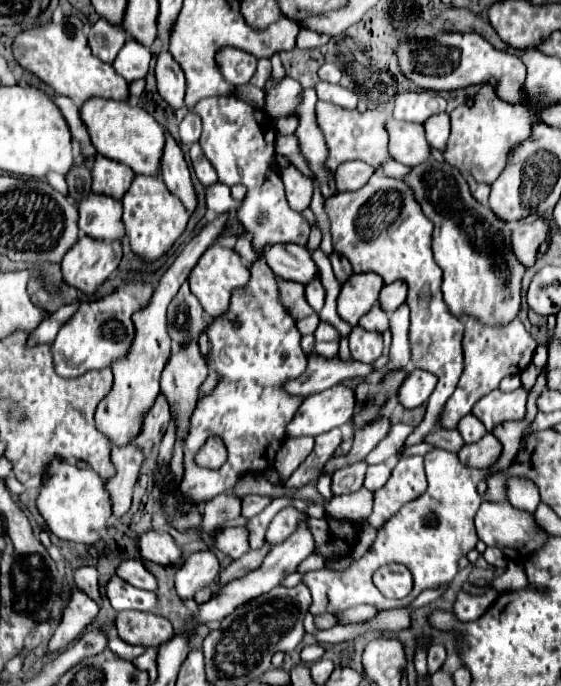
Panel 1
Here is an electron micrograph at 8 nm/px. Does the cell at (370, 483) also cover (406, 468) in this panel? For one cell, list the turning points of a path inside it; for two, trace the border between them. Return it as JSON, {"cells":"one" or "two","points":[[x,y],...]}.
{"cells":"two","points":[[374,492],[381,489],[387,483],[399,460]]}

